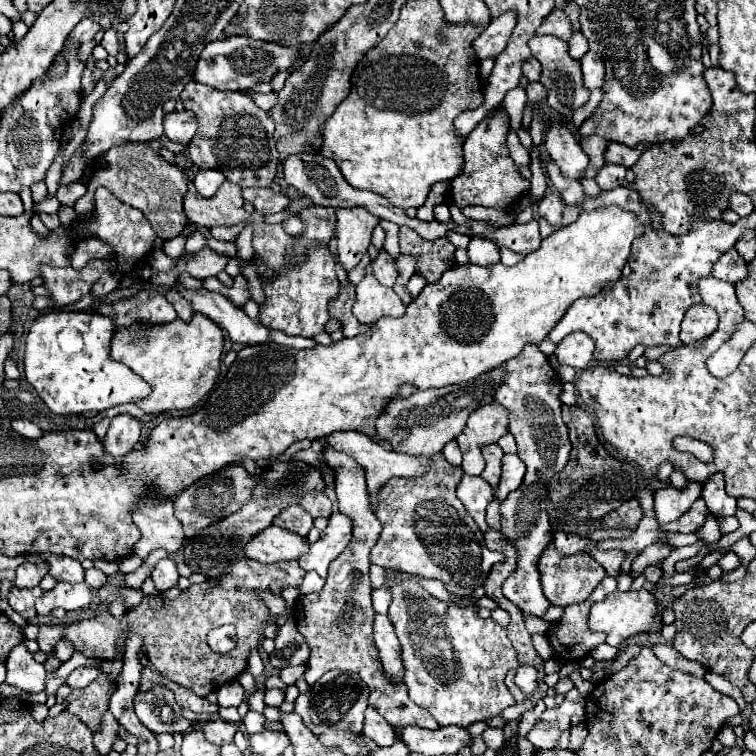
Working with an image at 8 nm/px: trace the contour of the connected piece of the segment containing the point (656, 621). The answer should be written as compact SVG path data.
M645 588L639 590L639 592L615 590L613 594L609 594L609 598L605 598L603 602L597 602L591 608L589 628L593 632L605 632L609 646L619 646L629 636L635 636L635 634L641 634L641 632L659 632L663 628L663 622L661 622L659 610L657 610L657 600L651 592L647 592Z

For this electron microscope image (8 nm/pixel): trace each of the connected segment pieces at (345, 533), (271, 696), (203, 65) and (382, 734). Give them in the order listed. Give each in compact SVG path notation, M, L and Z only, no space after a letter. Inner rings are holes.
M331 514L327 528L321 532L321 538L315 544L311 544L309 554L305 554L305 558L299 560L299 566L305 572L315 570L321 578L325 578L329 564L351 542L351 538L353 538L351 530L353 530L353 522L351 522L349 516L345 516L345 514Z
M279 689L266 690L264 702L266 705L279 708L285 700L285 693Z
M239 36L223 38L223 40L209 42L203 48L197 60L197 68L193 72L193 80L197 80L199 84L217 88L217 90L249 92L253 86L261 82L271 82L273 76L289 68L295 58L297 58L297 50L279 46L275 42L253 42L249 38L239 38Z
M369 706L369 708L365 710L363 734L369 736L371 740L375 740L379 746L391 746L391 744L395 742L393 726L391 726L389 722L385 722L385 718L383 718L373 706Z

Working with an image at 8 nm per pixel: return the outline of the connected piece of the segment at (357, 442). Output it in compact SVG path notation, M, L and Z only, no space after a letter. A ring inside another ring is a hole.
M333 432L329 436L325 436L327 444L333 446L335 450L339 452L345 452L349 454L363 470L365 470L365 476L367 476L367 490L369 490L369 496L371 496L371 504L377 506L379 502L379 488L381 484L385 484L389 478L393 476L405 476L405 478L413 478L413 476L421 476L425 474L425 470L429 470L429 458L425 456L419 456L419 458L413 458L413 456L407 456L407 454L399 454L399 452L389 452L385 450L383 446L371 442L365 434L361 432Z

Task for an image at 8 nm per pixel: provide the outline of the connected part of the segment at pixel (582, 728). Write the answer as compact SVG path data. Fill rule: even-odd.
M584 722L574 725L570 729L570 746L569 749L577 751L587 736L587 726Z

